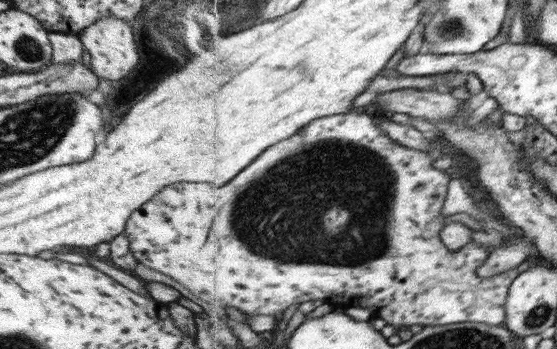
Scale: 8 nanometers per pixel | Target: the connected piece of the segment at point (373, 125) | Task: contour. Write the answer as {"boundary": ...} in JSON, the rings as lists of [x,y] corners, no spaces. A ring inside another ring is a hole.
{"boundary":[[[347,112],[346,114],[321,117],[321,119],[312,121],[300,129],[295,135],[271,146],[267,153],[263,153],[263,157],[259,157],[259,161],[255,161],[255,165],[251,165],[249,169],[239,173],[239,177],[235,177],[235,181],[227,183],[225,187],[221,184],[214,186],[205,182],[179,182],[162,187],[153,197],[150,197],[149,201],[131,212],[125,222],[123,235],[129,241],[129,251],[137,263],[142,263],[167,277],[171,277],[171,281],[179,282],[179,285],[183,285],[183,289],[187,289],[187,293],[192,293],[192,295],[195,293],[195,301],[199,301],[199,297],[201,297],[205,311],[195,313],[198,320],[197,325],[201,325],[199,319],[203,321],[203,331],[199,331],[199,333],[207,333],[209,323],[213,323],[213,325],[227,323],[228,319],[223,315],[229,315],[229,319],[236,314],[261,314],[280,317],[281,313],[285,309],[289,309],[291,305],[300,304],[303,301],[315,301],[315,299],[327,299],[331,303],[347,303],[347,305],[355,303],[357,306],[370,307],[367,305],[367,299],[375,297],[371,301],[371,305],[373,303],[381,305],[385,301],[385,297],[379,293],[383,293],[383,291],[387,291],[389,297],[397,291],[397,303],[395,305],[399,305],[399,309],[407,309],[407,311],[397,311],[397,315],[389,315],[389,317],[385,315],[383,319],[394,326],[407,328],[410,325],[424,327],[463,322],[483,323],[492,326],[504,325],[506,301],[510,295],[510,287],[520,273],[515,268],[493,277],[478,277],[477,269],[487,261],[488,255],[488,251],[483,246],[473,240],[460,250],[452,251],[447,248],[440,233],[445,227],[443,226],[441,211],[446,204],[448,189],[453,179],[445,170],[433,167],[434,160],[435,155],[429,154],[427,151],[409,149],[409,147],[391,139],[378,126],[376,116],[370,112],[369,115]],[[215,303],[235,305],[235,311],[231,309],[229,313],[215,313],[215,309],[217,309]]]}

